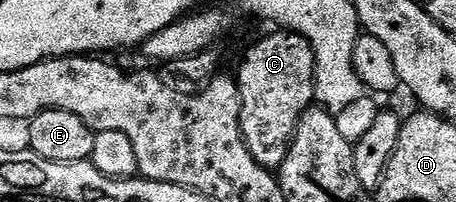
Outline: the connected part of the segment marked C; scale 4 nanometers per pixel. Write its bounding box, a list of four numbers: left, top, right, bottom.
[235,31,315,169]

